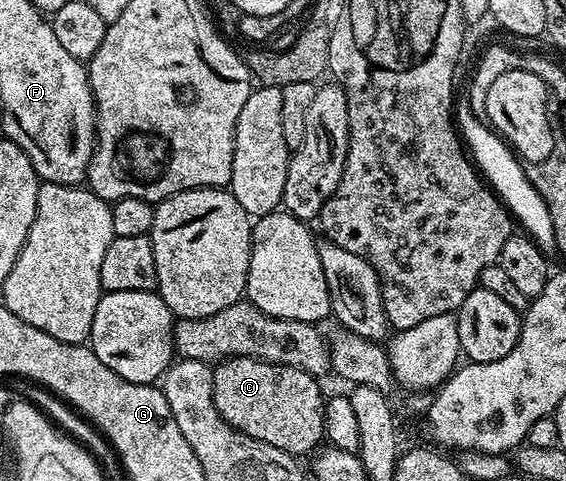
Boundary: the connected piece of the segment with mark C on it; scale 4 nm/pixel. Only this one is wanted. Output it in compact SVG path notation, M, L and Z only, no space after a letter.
M233 355L214 367L212 397L228 425L284 453L303 457L309 456L323 442L326 433L326 404L318 383L315 376L298 367L269 363L247 355Z

